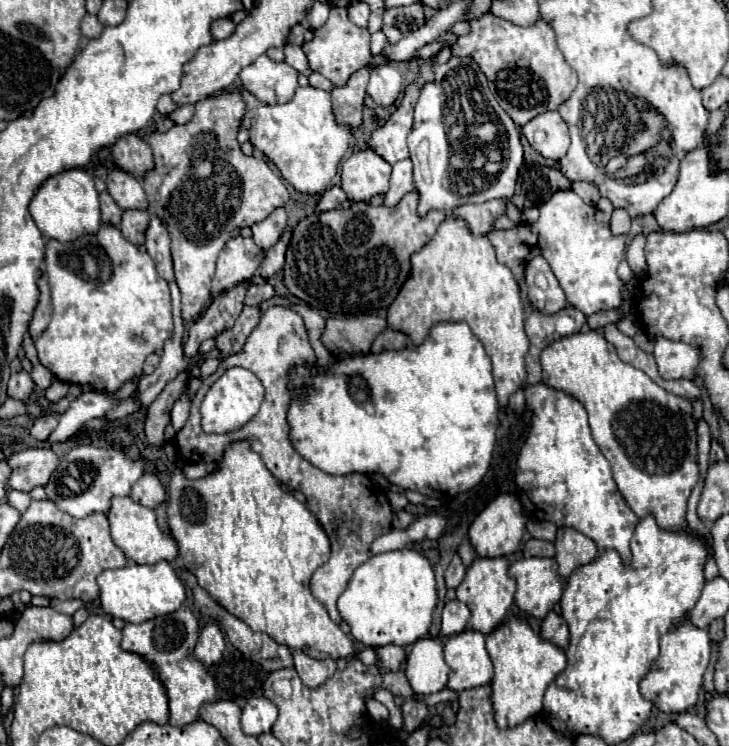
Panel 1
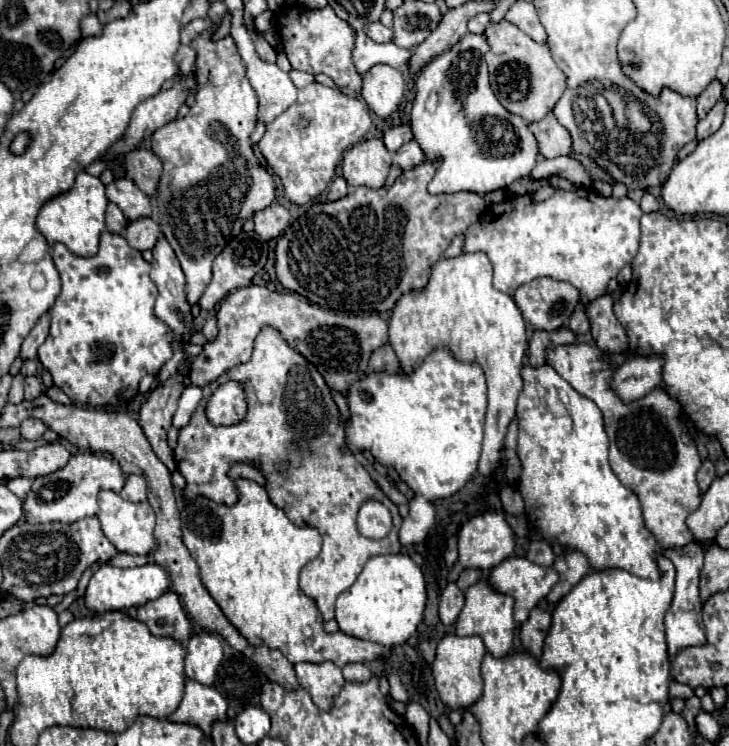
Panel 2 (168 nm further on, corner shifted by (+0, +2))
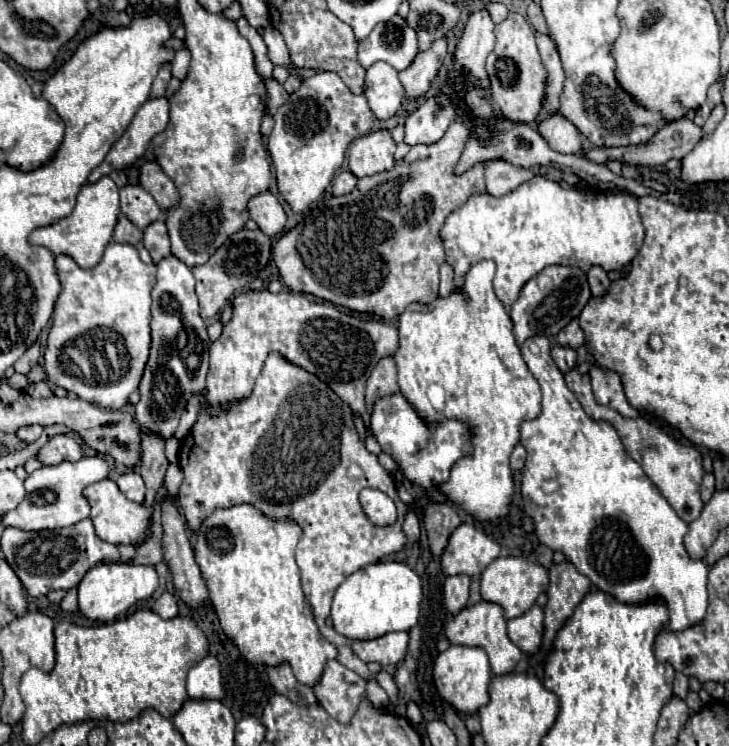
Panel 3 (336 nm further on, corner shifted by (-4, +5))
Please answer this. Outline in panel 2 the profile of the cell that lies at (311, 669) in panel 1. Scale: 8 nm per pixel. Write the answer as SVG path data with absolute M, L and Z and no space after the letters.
M302 662L296 664L294 670L300 686L312 696L312 702L320 710L330 710L346 682L342 670L334 662L322 662L322 664Z

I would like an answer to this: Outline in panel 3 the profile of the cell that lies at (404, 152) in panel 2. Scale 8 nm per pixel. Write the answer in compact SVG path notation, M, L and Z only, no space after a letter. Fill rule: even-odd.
M442 95L430 97L422 107L418 107L412 115L408 115L404 143L410 147L438 143L444 137L450 123L454 121L454 117L456 117L454 109L448 107L448 103ZM438 103L442 103L444 109L436 111Z

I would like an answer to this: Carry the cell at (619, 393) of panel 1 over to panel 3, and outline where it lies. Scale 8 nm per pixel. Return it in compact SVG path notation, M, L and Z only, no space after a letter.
M572 367L566 375L566 385L568 389L578 397L578 401L582 403L584 411L594 417L594 419L606 419L612 423L612 427L620 433L620 441L624 443L624 449L628 451L628 457L632 457L636 463L640 463L642 471L648 475L648 479L652 479L652 483L658 487L658 491L666 497L666 501L670 503L670 507L686 521L694 521L698 519L704 503L700 499L700 483L702 483L702 455L698 453L698 449L694 445L680 445L666 429L662 429L662 425L650 417L650 415L640 415L638 419L626 419L622 417L616 409L608 407L608 405L600 405L594 399L592 393L592 385L590 385L590 377L582 375L576 367Z

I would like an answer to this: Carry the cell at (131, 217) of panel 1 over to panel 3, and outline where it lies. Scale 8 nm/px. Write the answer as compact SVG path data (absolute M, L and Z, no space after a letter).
M164 221L150 223L144 229L142 245L148 249L148 253L152 255L154 263L158 263L160 259L164 259L164 257L170 255L170 239L168 239L168 229L166 229Z

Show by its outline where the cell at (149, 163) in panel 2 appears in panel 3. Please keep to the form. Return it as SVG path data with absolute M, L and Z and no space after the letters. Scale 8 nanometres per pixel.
M146 161L140 169L140 185L156 199L162 211L178 203L178 189L156 161Z

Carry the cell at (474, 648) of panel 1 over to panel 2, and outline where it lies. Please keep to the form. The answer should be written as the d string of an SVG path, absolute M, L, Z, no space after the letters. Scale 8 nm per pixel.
M456 634L444 636L436 650L436 660L432 664L432 676L436 690L444 704L448 704L454 710L472 706L482 696L482 676L480 676L480 664L486 656L486 646L480 636L466 636L460 638Z

